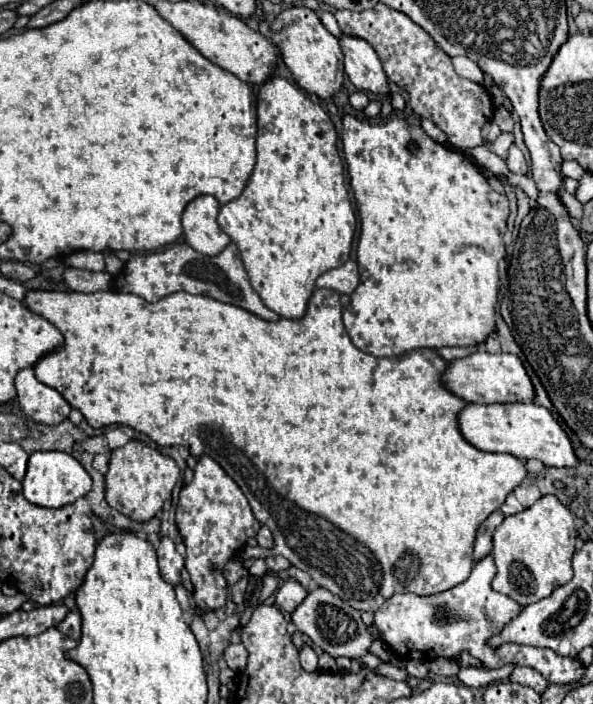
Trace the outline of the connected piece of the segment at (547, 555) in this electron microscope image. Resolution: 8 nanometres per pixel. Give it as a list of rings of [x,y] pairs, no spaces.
[[[543,496],[521,514],[505,518],[493,534],[491,556],[497,566],[497,576],[491,582],[493,590],[513,598],[521,608],[551,596],[557,586],[573,578],[571,560],[575,554],[575,540],[577,530],[573,514],[555,496]]]

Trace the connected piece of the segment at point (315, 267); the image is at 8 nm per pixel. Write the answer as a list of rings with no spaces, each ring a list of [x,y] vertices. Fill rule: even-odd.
[[[273,76],[271,80],[267,80],[263,84],[263,88],[259,90],[259,96],[257,96],[257,164],[255,164],[255,170],[243,190],[243,194],[235,200],[231,200],[229,204],[221,206],[219,210],[219,226],[223,232],[227,232],[231,236],[231,240],[235,242],[235,246],[239,248],[239,254],[241,254],[241,260],[245,264],[245,270],[249,274],[249,280],[251,280],[251,286],[253,290],[259,294],[259,298],[265,302],[265,306],[273,312],[277,312],[281,318],[289,318],[289,320],[297,320],[297,318],[303,318],[305,316],[305,310],[307,310],[307,302],[315,290],[315,280],[325,272],[325,270],[331,270],[331,268],[337,268],[341,264],[345,264],[349,260],[349,252],[351,252],[351,244],[353,244],[353,236],[355,236],[355,226],[357,226],[357,220],[355,220],[355,212],[353,212],[353,206],[351,206],[351,200],[349,200],[349,191],[345,183],[344,178],[344,166],[341,164],[341,158],[339,158],[339,152],[337,152],[337,132],[329,120],[329,116],[323,112],[323,108],[315,102],[309,100],[309,96],[299,90],[295,84],[283,80],[283,78],[277,78]]]

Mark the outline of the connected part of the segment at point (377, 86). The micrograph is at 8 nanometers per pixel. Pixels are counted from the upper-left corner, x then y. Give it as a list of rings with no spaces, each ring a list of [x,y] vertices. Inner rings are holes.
[[[347,34],[339,38],[339,44],[345,56],[345,74],[355,84],[355,88],[373,94],[389,94],[387,76],[373,46],[363,38]]]

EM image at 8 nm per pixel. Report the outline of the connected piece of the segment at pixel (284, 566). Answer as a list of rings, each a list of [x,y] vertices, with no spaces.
[[[281,555],[269,556],[265,558],[265,563],[269,571],[279,572],[289,569],[292,565]]]

